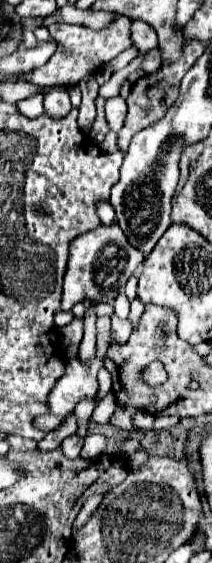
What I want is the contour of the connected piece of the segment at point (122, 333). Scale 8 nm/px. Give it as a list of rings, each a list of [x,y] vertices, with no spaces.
[[[114,313],[111,318],[111,329],[113,331],[112,339],[117,340],[119,344],[125,344],[131,334],[132,325],[129,319],[119,320]]]

